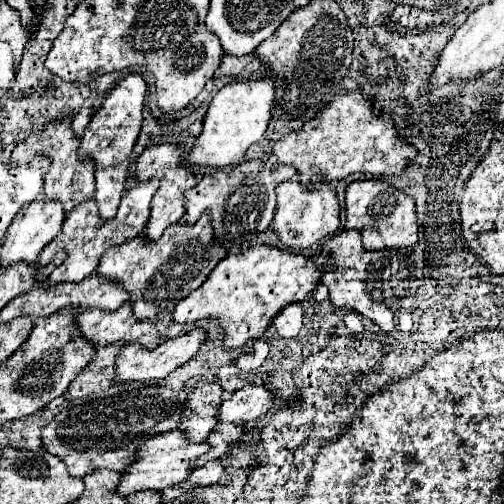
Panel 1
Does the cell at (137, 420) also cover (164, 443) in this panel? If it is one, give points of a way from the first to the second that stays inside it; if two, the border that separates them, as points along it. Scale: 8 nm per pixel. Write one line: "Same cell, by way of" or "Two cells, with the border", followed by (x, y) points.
Two cells, with the border (123, 473), (126, 468), (136, 463), (137, 451), (139, 451), (140, 446), (148, 438), (155, 436), (155, 433), (169, 432), (179, 428)

